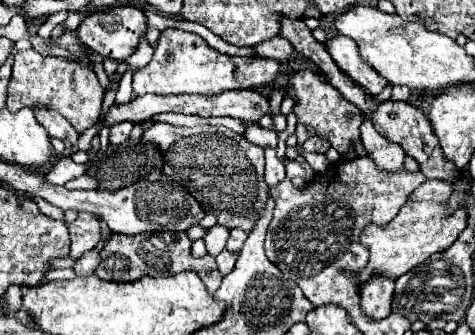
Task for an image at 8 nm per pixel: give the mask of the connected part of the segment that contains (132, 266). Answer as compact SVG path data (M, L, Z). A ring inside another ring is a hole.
M112 233L106 247L102 249L102 261L100 267L96 269L96 275L100 279L108 281L136 281L144 275L176 275L182 271L196 271L200 279L206 283L208 291L214 293L220 283L222 275L216 267L214 257L204 255L204 257L192 257L190 253L192 241L188 239L186 233L174 235L174 233L146 233L146 235L120 235Z

